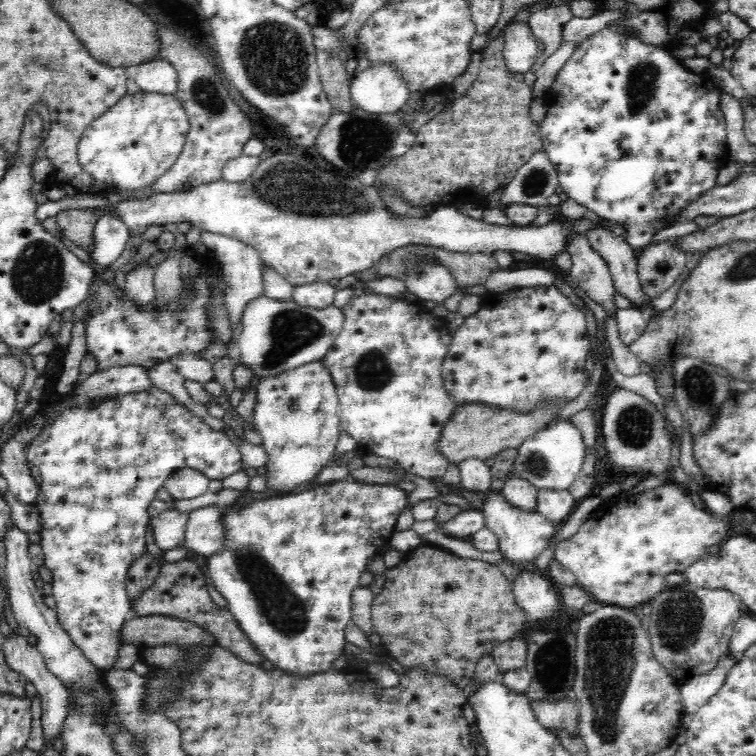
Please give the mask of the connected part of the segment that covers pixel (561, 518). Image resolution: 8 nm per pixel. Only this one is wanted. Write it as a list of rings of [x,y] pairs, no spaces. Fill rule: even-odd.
[[[542,489],[538,492],[536,511],[548,521],[552,521],[554,528],[560,528],[578,503],[567,490],[553,492],[553,490]]]

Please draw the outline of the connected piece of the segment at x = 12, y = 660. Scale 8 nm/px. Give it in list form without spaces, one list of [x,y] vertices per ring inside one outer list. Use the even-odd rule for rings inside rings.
[[[12,630],[11,635],[4,640],[1,651],[5,655],[5,661],[9,668],[20,675],[27,678],[27,682],[34,685],[36,694],[42,701],[42,731],[44,733],[44,746],[51,748],[51,741],[55,737],[60,737],[64,730],[64,722],[68,718],[70,712],[71,699],[68,690],[64,688],[64,684],[56,678],[44,664],[44,658],[35,645],[30,645],[24,636],[20,637],[16,630]]]

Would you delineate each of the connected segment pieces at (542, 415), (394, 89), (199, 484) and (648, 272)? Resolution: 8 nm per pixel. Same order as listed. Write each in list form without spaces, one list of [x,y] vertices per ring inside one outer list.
[[[484,403],[460,405],[444,422],[440,437],[436,440],[436,451],[442,453],[449,463],[454,463],[456,466],[468,459],[484,461],[496,457],[502,450],[520,446],[528,437],[544,429],[556,416],[556,412],[558,412],[556,404],[538,407],[532,412],[508,411]]]
[[[390,63],[370,65],[354,76],[349,85],[353,105],[372,115],[396,113],[408,100],[406,79],[402,79]]]
[[[180,468],[172,473],[163,486],[172,495],[172,501],[190,500],[207,492],[209,478],[193,468]]]
[[[673,240],[652,244],[637,259],[639,282],[651,299],[668,290],[684,272],[689,254],[679,250]]]

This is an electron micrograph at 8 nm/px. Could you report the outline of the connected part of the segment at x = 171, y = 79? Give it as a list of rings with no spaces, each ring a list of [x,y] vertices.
[[[162,55],[154,56],[154,59],[148,60],[139,66],[133,68],[135,81],[139,90],[144,92],[156,92],[158,94],[174,94],[178,86],[178,73]]]

